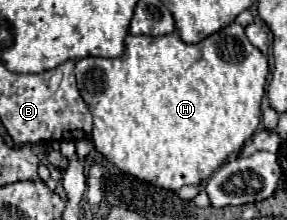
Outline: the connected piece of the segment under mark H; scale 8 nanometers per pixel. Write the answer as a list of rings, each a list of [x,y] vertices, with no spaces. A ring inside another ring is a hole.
[[[231,23],[229,27],[225,27],[223,31],[217,31],[213,35],[209,35],[207,39],[203,39],[201,43],[195,45],[187,45],[181,41],[179,33],[173,31],[169,35],[163,37],[149,37],[149,35],[127,35],[125,39],[125,53],[117,59],[103,59],[103,57],[85,57],[79,59],[75,65],[75,75],[77,75],[77,85],[79,85],[79,93],[83,97],[83,101],[87,103],[91,115],[93,115],[93,145],[95,149],[107,159],[111,161],[115,167],[119,167],[121,171],[141,179],[141,181],[149,181],[157,187],[169,189],[169,191],[177,191],[183,185],[199,185],[201,181],[205,181],[207,177],[211,177],[217,167],[221,163],[227,161],[229,155],[237,155],[245,141],[249,141],[259,125],[259,117],[261,117],[261,99],[265,93],[265,83],[267,83],[267,73],[269,73],[269,63],[267,63],[267,55],[261,53],[257,47],[253,47],[249,43],[249,39],[245,37],[245,31],[239,23]]]

